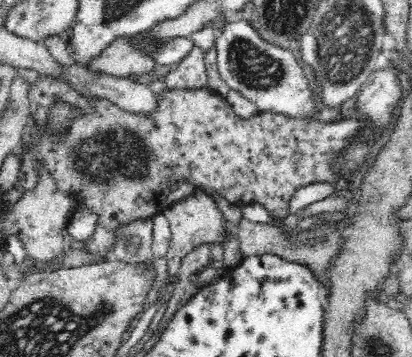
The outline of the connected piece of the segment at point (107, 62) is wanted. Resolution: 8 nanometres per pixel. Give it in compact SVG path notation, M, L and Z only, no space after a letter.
M133 37L115 39L103 55L86 64L87 68L106 72L113 76L129 76L137 78L142 74L152 74L156 62L153 57L142 54L131 45Z

